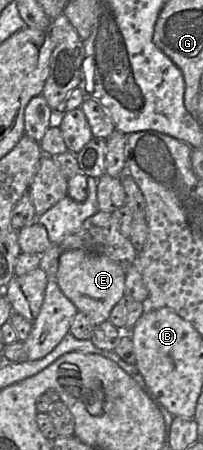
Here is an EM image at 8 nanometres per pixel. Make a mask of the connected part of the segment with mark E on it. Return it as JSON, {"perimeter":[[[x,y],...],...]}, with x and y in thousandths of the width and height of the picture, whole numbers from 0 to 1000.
{"perimeter":[[[369,553],[291,571],[276,624],[379,689],[478,724],[532,711],[567,678],[611,673],[616,616],[621,600],[537,571]]]}

